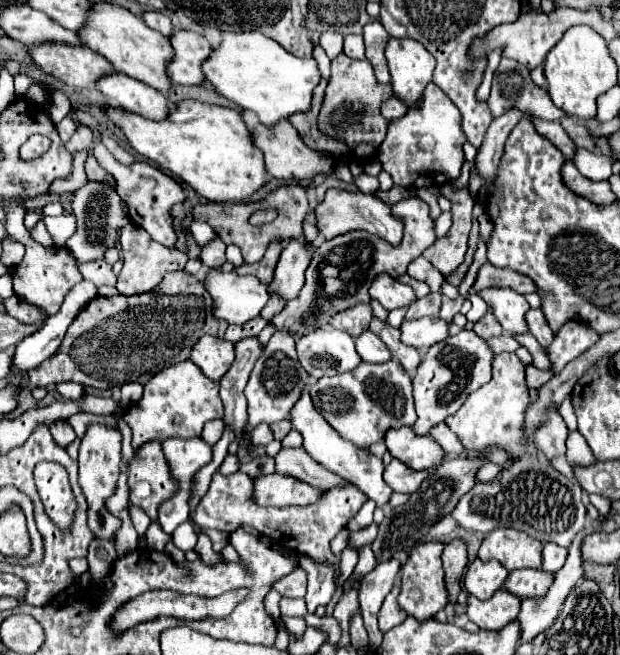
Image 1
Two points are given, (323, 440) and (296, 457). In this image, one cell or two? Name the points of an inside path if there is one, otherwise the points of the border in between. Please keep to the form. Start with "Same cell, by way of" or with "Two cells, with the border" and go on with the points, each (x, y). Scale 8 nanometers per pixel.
Two cells, with the border (302, 447), (313, 460), (316, 460), (321, 466), (324, 466), (332, 473), (348, 480), (350, 485)

